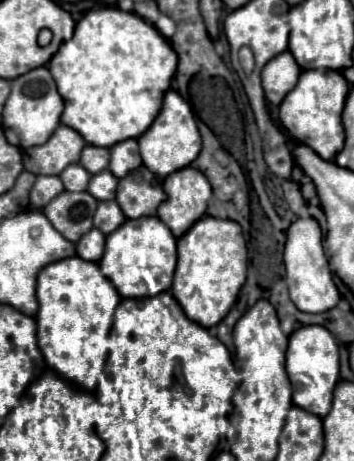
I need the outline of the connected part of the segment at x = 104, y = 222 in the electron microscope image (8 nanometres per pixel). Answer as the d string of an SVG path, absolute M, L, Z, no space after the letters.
M115 200L111 202L99 202L95 210L95 228L99 228L103 234L111 234L115 228L119 228L125 220L125 214L119 210L119 204Z

